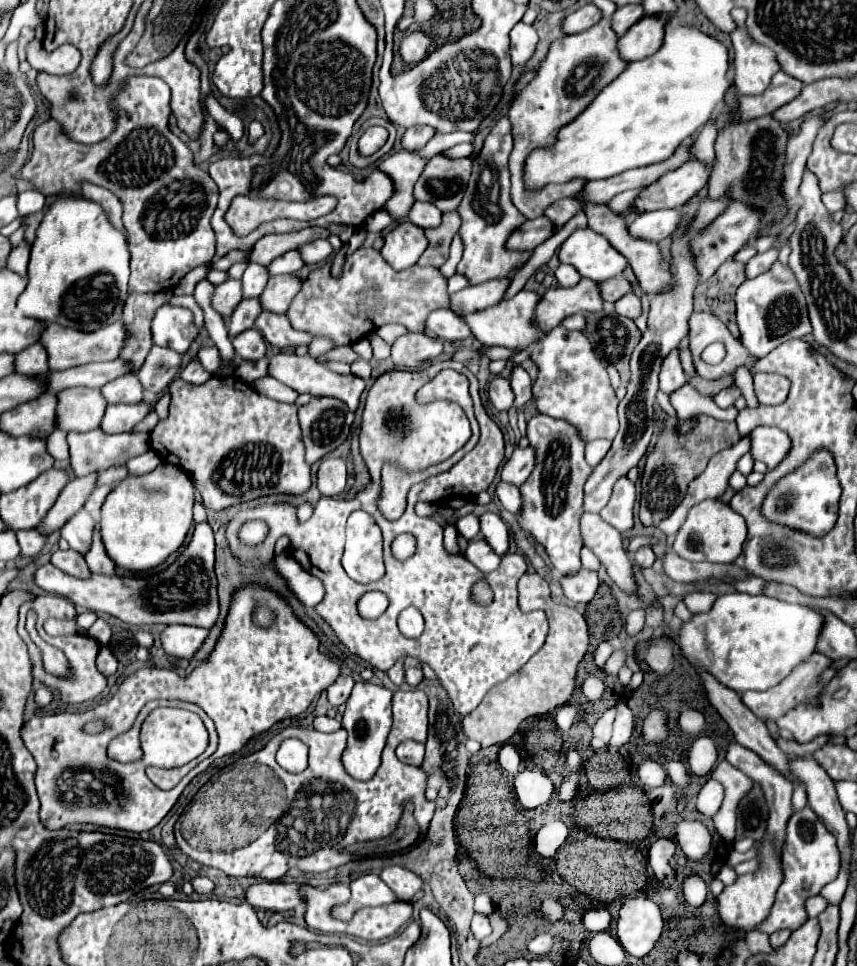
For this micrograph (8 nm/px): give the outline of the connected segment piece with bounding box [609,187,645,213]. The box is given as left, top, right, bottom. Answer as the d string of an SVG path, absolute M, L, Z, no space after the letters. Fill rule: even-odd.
M640 187L639 189L635 189L635 191L625 191L625 193L619 193L617 197L613 197L611 201L609 201L609 209L613 211L613 213L627 213L629 211L629 207L631 207L631 203L633 203L633 199L639 195L639 191L642 191L645 187Z

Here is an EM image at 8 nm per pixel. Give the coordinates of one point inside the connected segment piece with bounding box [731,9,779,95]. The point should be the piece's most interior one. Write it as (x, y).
(754, 65)

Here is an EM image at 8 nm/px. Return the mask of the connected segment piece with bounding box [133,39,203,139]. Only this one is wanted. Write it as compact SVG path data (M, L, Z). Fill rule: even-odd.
M184 39L183 41L181 41L177 45L177 47L169 54L169 57L164 57L154 63L147 65L144 68L133 68L133 69L153 69L153 77L159 77L159 79L163 79L163 81L167 81L167 85L171 87L171 93L173 93L173 95L171 95L171 111L173 111L173 113L175 113L175 117L177 117L177 125L179 125L179 129L181 129L181 131L185 131L185 133L187 133L189 137L193 137L193 139L195 139L195 135L199 133L199 127L201 127L201 123L203 123L203 105L201 105L201 93L199 93L199 69L197 69L195 65L187 61L187 59L185 58L184 48L185 48L186 42L187 42L187 39Z

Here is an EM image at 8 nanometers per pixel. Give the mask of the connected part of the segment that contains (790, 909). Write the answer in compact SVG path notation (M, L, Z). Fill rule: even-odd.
M803 807L799 811L793 811L793 815L787 821L787 837L781 851L783 859L783 883L777 889L775 903L771 907L771 913L757 925L759 931L779 931L779 929L791 929L795 931L801 927L807 919L807 913L803 909L803 901L811 895L817 895L819 889L833 881L839 871L839 847L831 831L815 817L815 811L811 807Z

